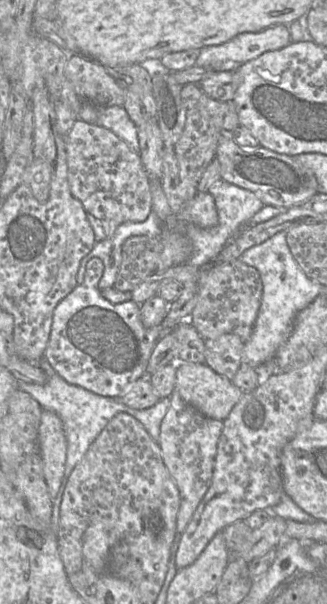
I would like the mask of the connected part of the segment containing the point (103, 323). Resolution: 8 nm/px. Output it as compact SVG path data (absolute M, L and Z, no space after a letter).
M98 258L91 259L86 265L83 283L56 306L42 360L70 384L102 396L118 397L130 384L145 376L158 341L191 316L198 289L195 284L184 283L182 294L172 301L162 322L145 328L140 317L141 304L133 300L112 303L103 297L98 288L103 271L103 262Z

